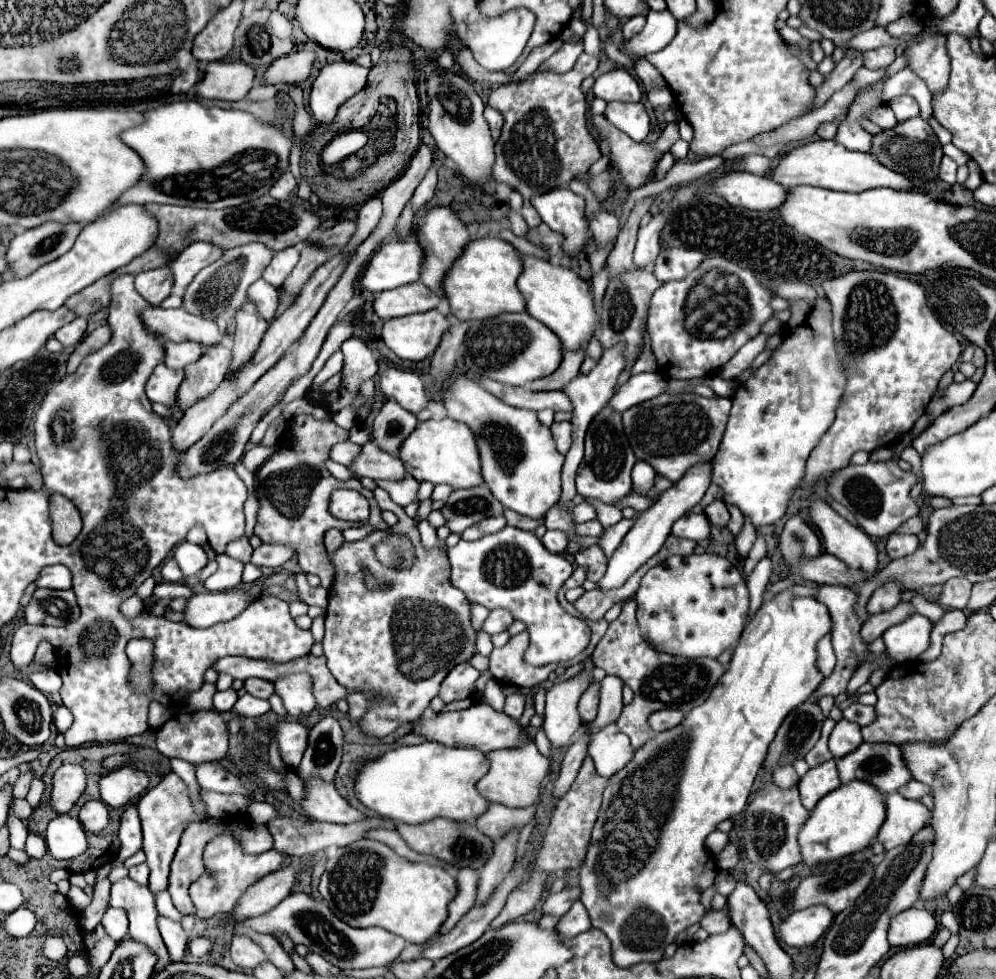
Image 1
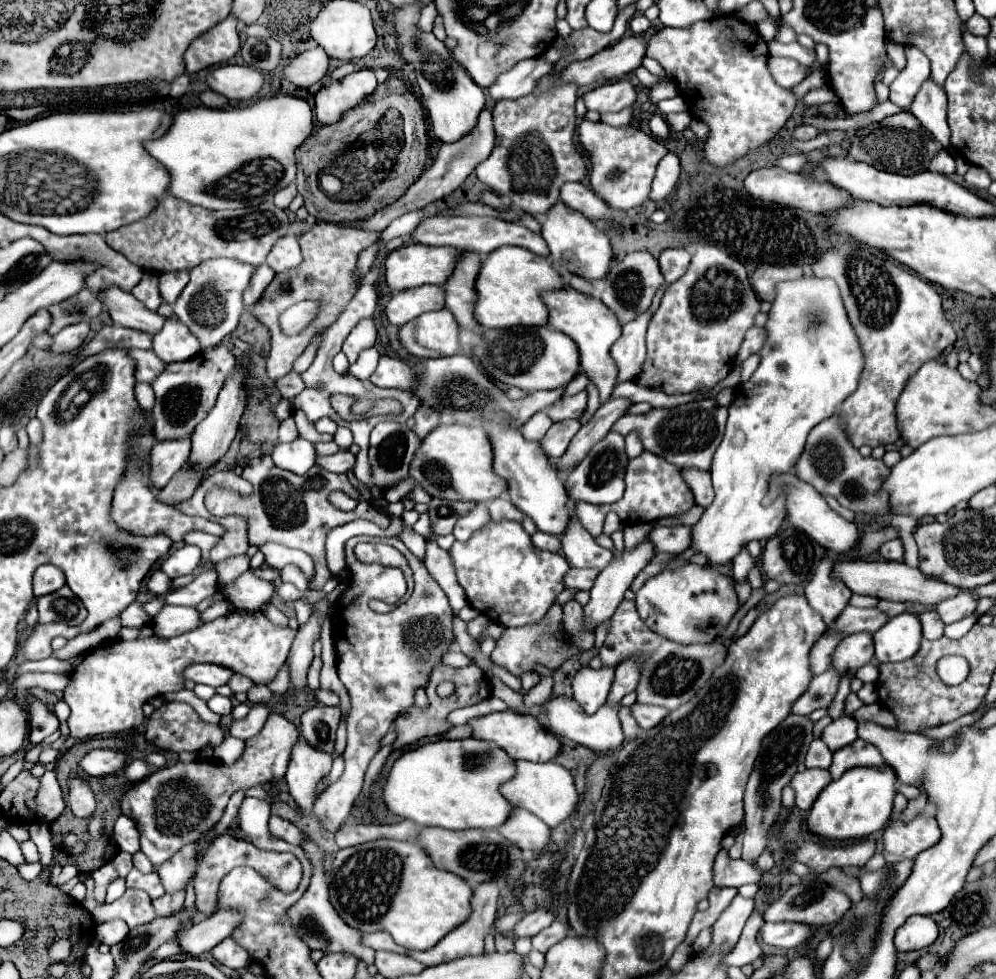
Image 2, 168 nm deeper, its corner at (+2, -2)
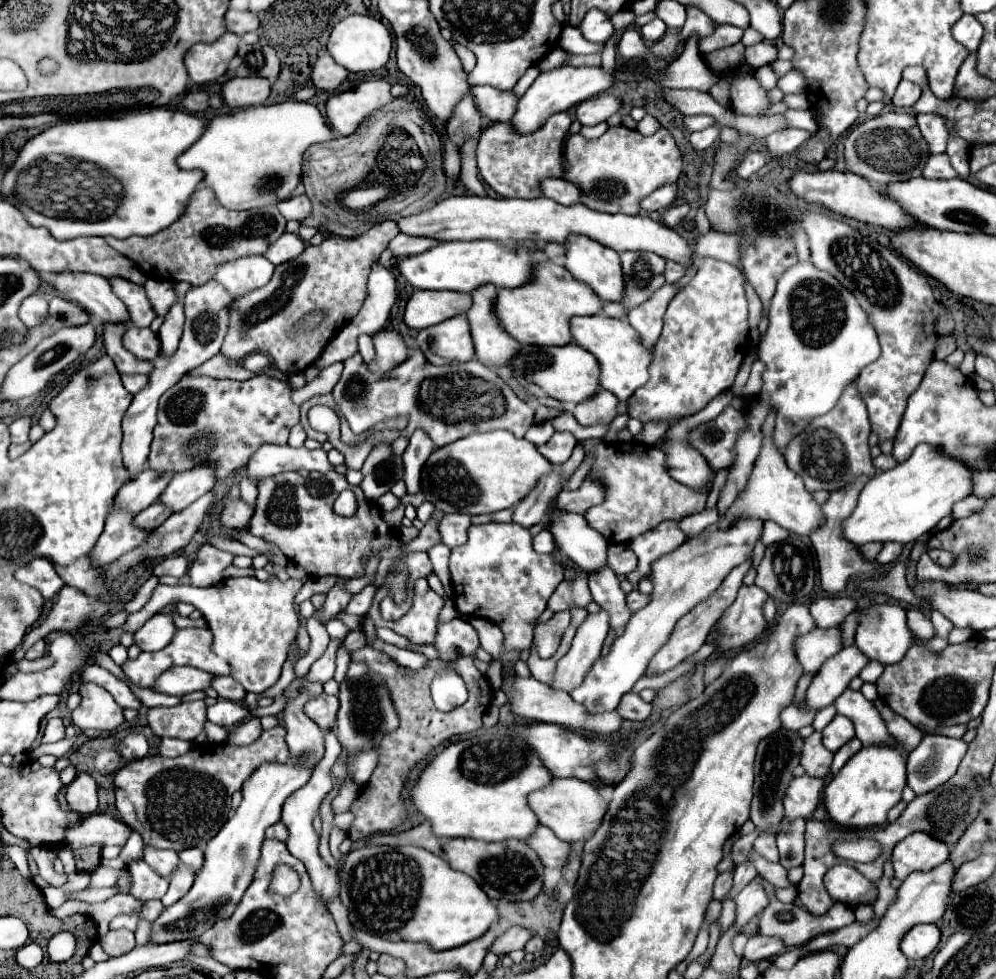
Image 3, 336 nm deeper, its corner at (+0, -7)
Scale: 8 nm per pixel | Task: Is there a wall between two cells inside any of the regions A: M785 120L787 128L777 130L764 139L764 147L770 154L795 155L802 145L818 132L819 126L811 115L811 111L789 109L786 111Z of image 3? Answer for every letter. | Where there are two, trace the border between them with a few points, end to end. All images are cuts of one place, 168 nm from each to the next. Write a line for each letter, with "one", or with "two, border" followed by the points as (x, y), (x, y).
A: two, border (787, 128), (794, 126), (812, 133)

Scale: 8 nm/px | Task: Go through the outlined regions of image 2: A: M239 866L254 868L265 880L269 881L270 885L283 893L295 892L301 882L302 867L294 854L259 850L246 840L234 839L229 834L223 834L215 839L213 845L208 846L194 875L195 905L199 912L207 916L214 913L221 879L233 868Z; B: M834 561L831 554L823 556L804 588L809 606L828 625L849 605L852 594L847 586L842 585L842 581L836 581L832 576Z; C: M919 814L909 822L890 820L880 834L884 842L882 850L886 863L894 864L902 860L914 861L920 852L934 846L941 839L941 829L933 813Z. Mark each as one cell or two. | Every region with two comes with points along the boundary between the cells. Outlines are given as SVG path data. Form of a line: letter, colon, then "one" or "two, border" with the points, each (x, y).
A: one
B: one
C: one

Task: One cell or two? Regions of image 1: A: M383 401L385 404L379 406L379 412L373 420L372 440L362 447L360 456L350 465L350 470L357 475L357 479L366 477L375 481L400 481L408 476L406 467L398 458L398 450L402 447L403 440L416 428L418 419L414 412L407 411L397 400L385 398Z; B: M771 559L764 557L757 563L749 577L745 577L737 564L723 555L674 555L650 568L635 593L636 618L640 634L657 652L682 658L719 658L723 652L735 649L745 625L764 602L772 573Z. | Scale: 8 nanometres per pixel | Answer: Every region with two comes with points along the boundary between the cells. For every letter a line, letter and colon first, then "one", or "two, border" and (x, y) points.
A: two, border (371, 440), (381, 449), (397, 457)
B: two, border (746, 577), (745, 581), (749, 595), (749, 617)

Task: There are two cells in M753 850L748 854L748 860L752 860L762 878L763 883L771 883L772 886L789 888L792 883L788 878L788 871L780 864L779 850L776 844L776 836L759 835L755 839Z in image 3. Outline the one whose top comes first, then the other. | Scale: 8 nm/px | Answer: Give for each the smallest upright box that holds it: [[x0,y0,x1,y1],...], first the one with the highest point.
[[753,836,780,863],[747,850,793,888]]

